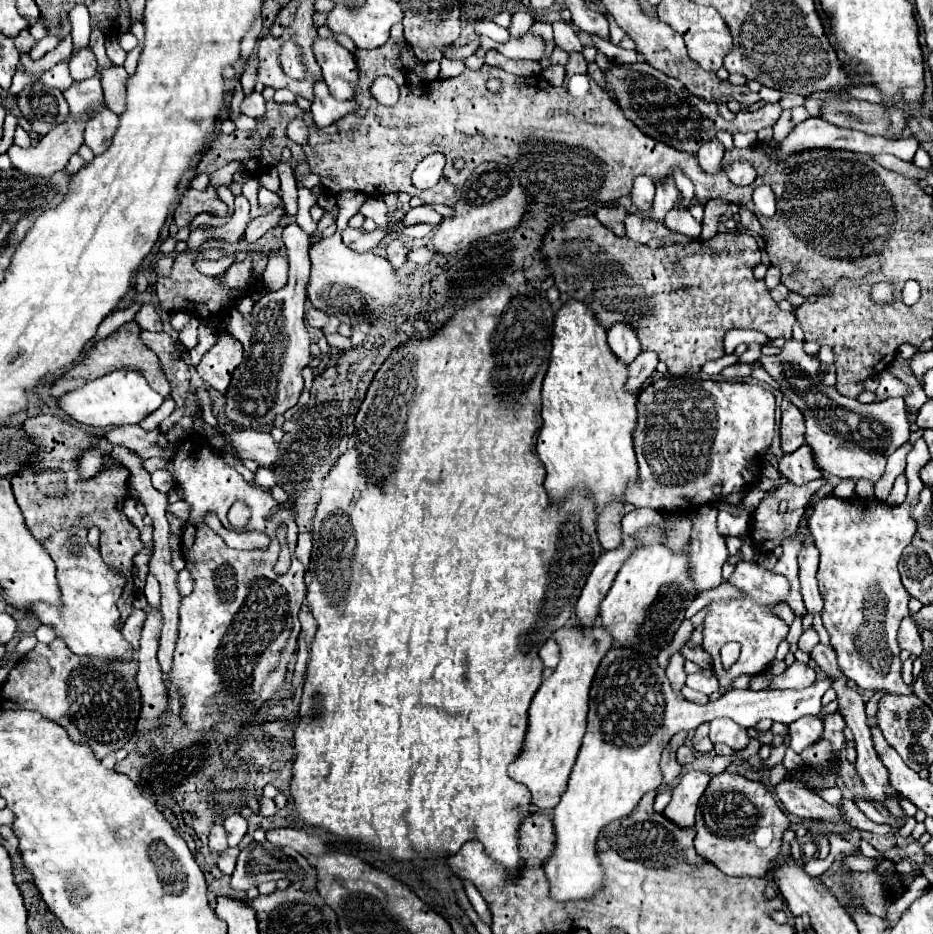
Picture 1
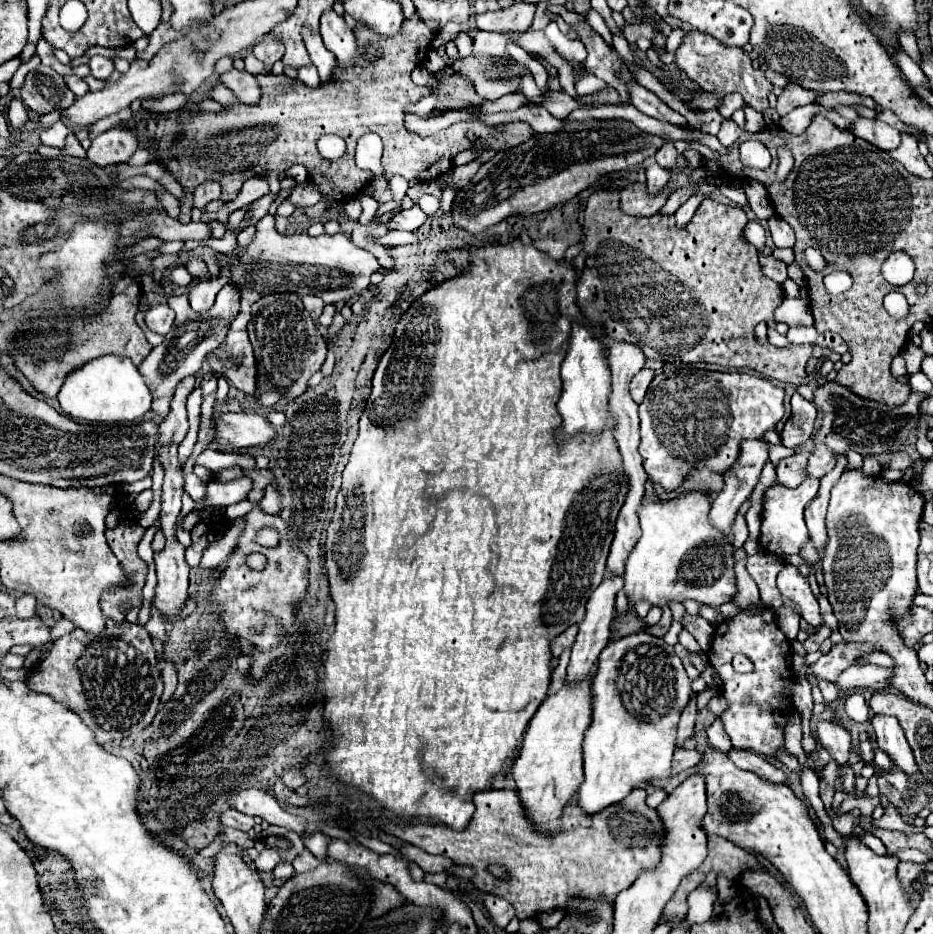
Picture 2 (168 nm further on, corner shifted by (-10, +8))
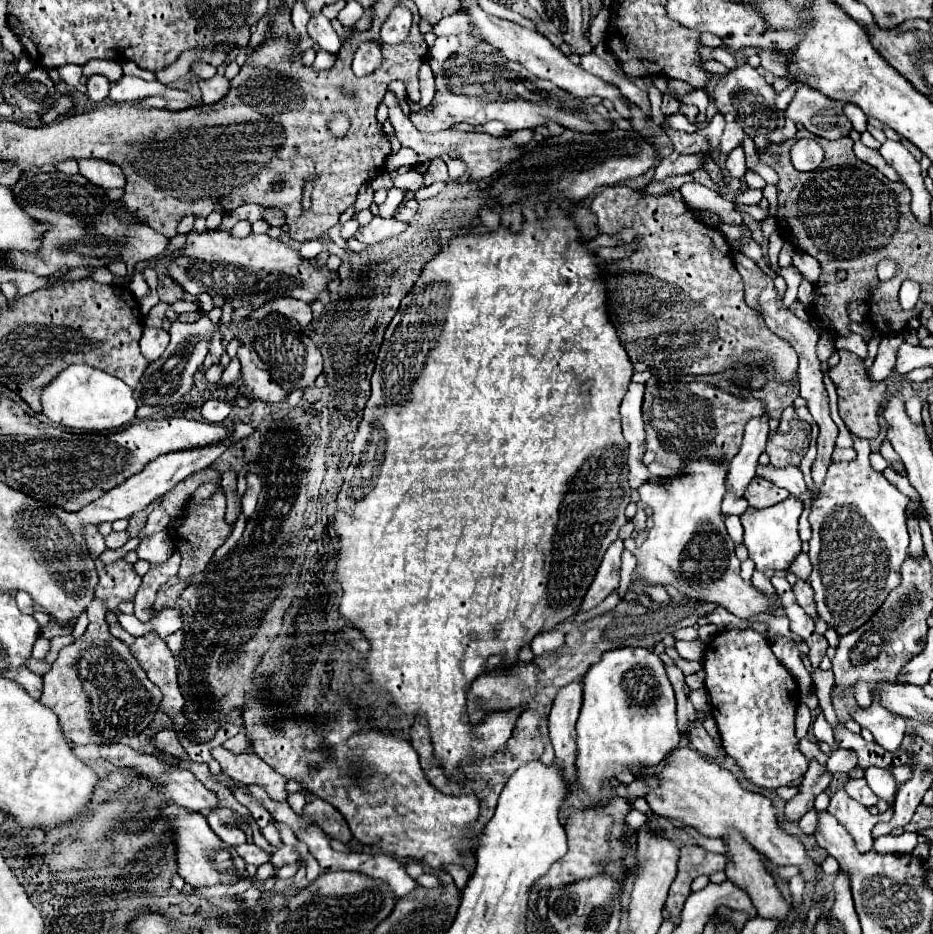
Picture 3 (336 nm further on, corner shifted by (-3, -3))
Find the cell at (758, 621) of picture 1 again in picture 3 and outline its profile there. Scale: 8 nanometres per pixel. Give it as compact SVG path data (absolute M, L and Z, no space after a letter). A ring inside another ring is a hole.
M721 630L707 646L703 656L703 668L707 672L705 686L713 704L713 718L717 722L725 752L737 762L745 778L767 790L787 786L791 780L807 772L807 758L799 752L799 740L795 736L795 712L799 706L799 690L795 678L773 656L767 638L759 632L747 630Z

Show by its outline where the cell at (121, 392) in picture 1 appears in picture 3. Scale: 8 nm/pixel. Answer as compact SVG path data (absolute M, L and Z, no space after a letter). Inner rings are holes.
M69 366L43 388L41 412L55 424L79 430L117 430L135 420L133 390L119 378L93 366Z

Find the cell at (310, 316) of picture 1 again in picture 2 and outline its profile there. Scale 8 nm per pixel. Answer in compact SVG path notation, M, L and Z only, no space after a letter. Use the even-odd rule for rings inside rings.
M302 297L302 301L304 301L304 305L306 305L306 309L310 311L310 315L312 315L312 319L318 319L318 315L322 313L322 309L324 309L324 303L322 303L322 299L318 299L318 297Z

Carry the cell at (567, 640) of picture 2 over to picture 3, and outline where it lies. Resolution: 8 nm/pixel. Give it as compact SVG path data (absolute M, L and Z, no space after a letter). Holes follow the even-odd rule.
M547 630L543 634L537 634L533 640L531 640L531 650L535 656L541 656L545 652L555 652L563 646L563 634L557 632L557 630Z

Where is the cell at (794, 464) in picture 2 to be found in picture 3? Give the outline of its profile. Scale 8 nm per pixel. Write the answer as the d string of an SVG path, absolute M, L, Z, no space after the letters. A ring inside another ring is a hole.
M753 478L751 486L747 486L747 490L743 492L743 498L749 502L749 506L755 506L757 510L761 508L769 508L775 506L777 502L783 502L787 498L787 490L777 488L775 484L763 480L763 478Z

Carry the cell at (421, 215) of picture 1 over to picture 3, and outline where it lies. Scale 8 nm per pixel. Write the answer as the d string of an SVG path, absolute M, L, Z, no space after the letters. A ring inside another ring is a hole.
M375 216L369 224L361 226L355 232L355 238L363 244L375 244L381 242L385 238L393 238L397 234L401 234L407 228L407 222L399 222L395 218L379 218Z

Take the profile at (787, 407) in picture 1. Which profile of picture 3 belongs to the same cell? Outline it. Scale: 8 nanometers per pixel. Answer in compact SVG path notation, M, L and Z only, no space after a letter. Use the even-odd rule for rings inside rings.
M789 406L781 416L779 428L769 436L769 442L767 442L767 454L771 458L771 464L773 466L787 466L787 464L798 466L805 455L805 450L809 448L809 442L811 442L811 426L795 414L793 406Z

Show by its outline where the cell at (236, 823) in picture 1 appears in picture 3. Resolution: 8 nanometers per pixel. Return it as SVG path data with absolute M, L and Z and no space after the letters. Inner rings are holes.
M211 812L211 814L207 816L207 822L209 822L211 830L213 830L225 844L237 846L237 844L243 844L243 842L245 842L245 834L243 834L239 828L233 828L233 826L221 822L215 812Z

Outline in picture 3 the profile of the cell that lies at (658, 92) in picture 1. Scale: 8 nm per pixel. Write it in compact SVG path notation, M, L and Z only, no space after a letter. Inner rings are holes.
M801 86L783 116L803 124L815 136L837 140L849 136L853 130L849 118L843 114L843 106L843 102L835 102L819 94L819 90L811 90L811 86Z

